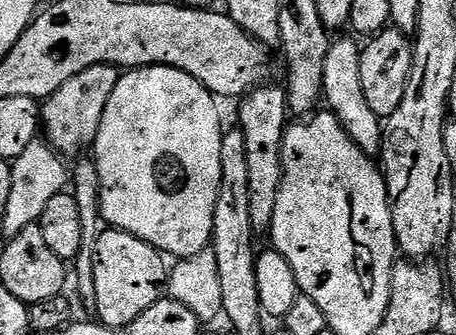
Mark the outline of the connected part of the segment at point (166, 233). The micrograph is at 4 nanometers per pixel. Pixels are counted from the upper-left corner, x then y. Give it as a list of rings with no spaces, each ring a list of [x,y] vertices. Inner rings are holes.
[[[140,66],[120,73],[117,88],[113,88],[113,96],[109,96],[109,104],[105,104],[105,112],[101,116],[101,128],[97,132],[97,140],[93,147],[93,161],[100,174],[100,212],[102,221],[108,227],[124,230],[141,240],[148,242],[155,250],[170,256],[172,259],[197,256],[197,252],[208,249],[213,239],[213,216],[217,208],[217,192],[221,184],[221,140],[225,133],[225,125],[219,119],[219,106],[216,95],[207,89],[189,72],[181,72],[172,66]]]

